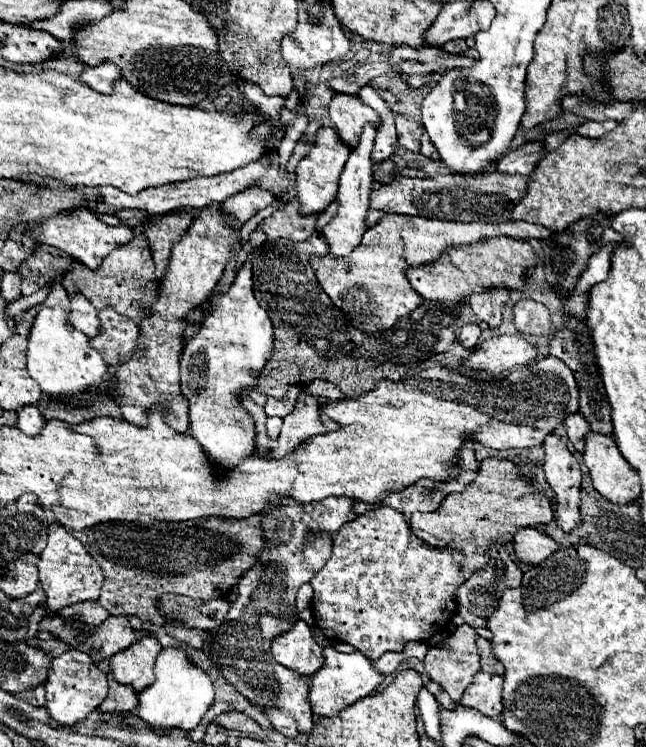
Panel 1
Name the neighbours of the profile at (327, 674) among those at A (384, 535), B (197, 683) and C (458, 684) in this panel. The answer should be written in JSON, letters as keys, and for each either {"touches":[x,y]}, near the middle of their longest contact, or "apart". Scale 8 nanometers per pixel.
{"A":{"touches":[363,654]},"B":"apart","C":"apart"}

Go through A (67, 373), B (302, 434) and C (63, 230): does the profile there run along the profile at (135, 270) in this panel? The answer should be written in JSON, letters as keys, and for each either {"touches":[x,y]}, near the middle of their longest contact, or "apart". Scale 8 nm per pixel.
{"A":{"touches":[63,286]},"B":"apart","C":{"touches":[105,257]}}

